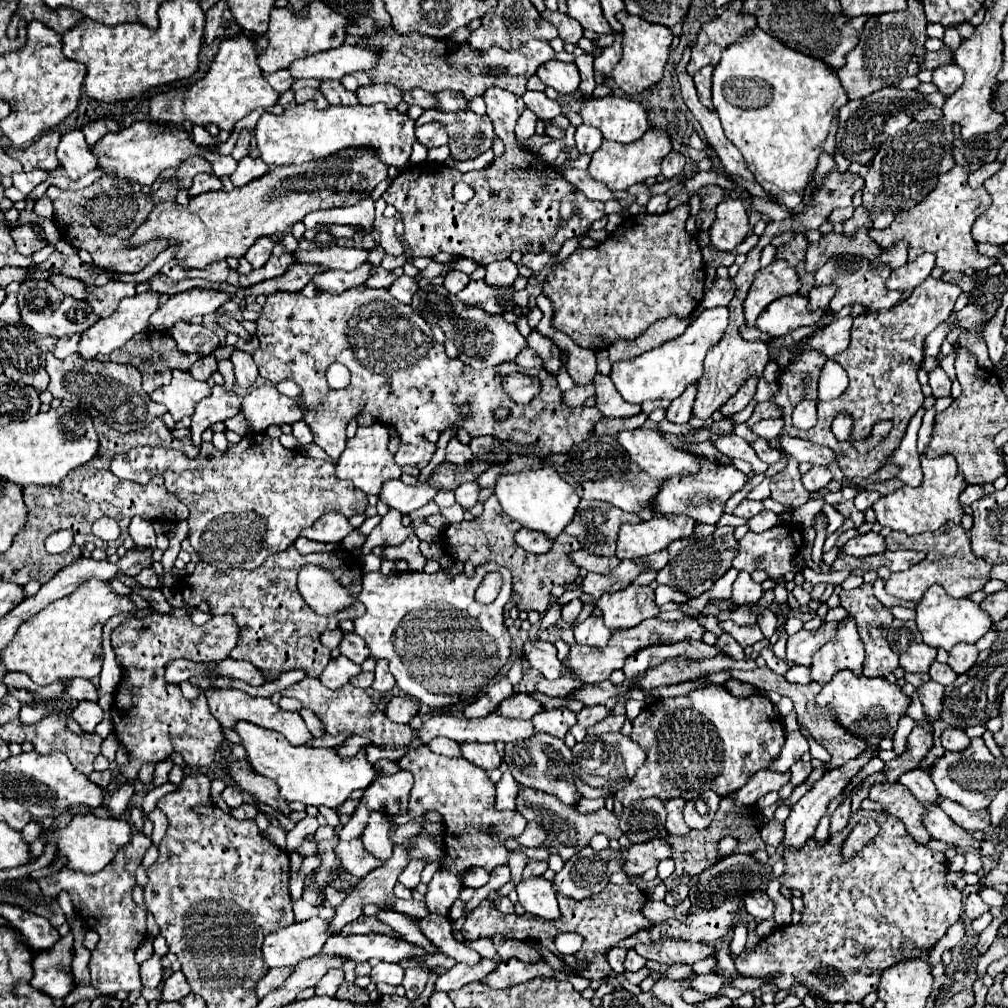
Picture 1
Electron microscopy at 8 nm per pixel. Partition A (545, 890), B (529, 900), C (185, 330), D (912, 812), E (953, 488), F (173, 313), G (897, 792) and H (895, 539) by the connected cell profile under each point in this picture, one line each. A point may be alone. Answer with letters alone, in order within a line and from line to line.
A B
C
D G
E
F
H

